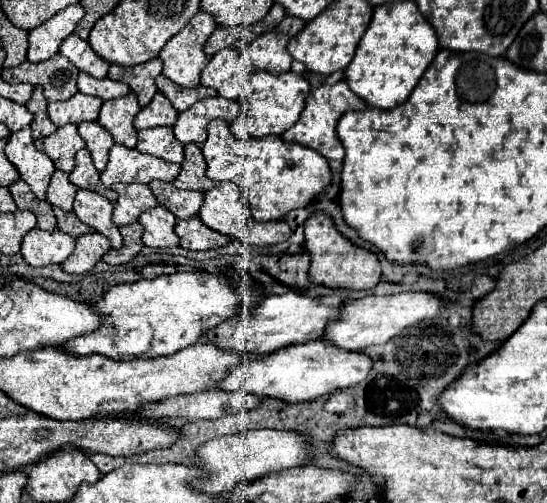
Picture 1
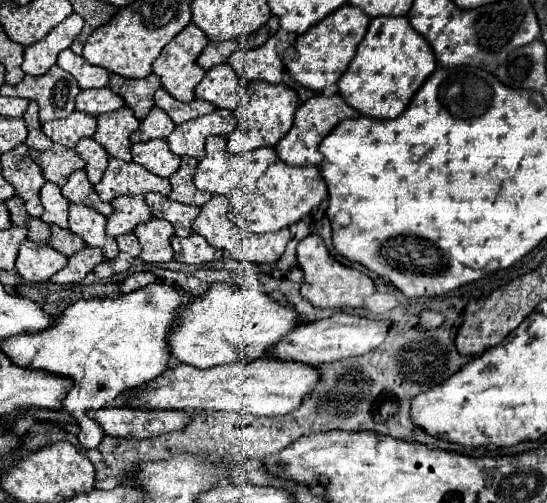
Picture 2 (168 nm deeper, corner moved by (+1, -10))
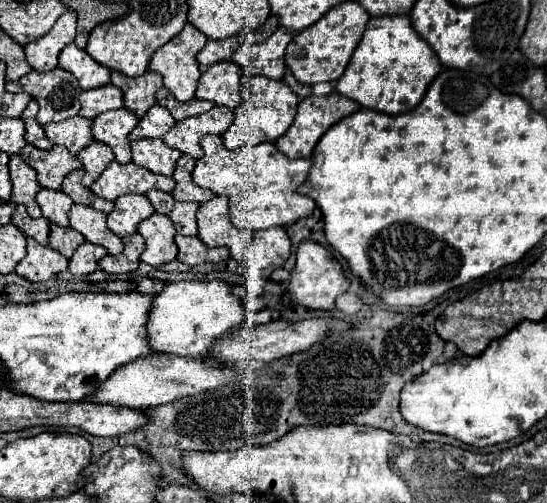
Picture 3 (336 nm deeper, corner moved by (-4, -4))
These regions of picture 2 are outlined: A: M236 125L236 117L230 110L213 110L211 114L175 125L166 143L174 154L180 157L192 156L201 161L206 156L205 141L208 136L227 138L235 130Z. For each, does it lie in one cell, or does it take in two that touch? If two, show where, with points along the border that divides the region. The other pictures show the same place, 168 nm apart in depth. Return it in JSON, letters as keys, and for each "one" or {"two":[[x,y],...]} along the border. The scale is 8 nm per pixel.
{"A":"one"}

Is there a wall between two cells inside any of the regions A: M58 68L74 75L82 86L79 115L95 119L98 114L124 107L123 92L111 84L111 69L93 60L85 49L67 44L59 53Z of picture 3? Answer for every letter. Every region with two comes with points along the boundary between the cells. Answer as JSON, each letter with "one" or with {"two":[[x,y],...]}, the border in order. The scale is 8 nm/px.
{"A":{"two":[[109,83],[95,87],[82,91]]}}

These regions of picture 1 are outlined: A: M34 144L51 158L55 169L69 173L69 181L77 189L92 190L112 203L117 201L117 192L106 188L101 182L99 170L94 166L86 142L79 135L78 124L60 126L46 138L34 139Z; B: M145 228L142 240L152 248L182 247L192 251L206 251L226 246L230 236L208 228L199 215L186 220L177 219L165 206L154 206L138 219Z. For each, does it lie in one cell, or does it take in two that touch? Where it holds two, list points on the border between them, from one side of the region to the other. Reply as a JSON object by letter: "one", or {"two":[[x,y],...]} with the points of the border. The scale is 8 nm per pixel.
{"A":{"two":[[85,148],[83,147],[75,153],[75,163],[70,173]]},"B":{"two":[[177,219],[174,225],[174,232],[179,239],[180,246]]}}

